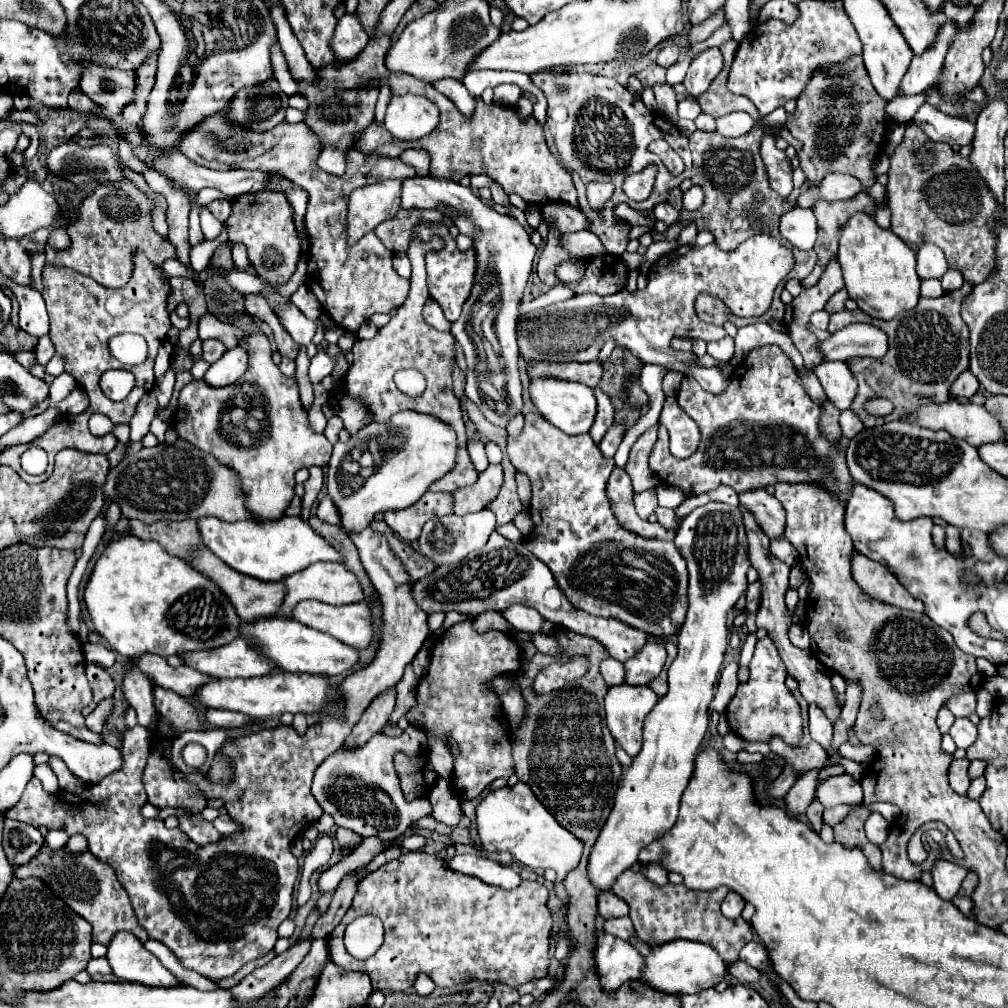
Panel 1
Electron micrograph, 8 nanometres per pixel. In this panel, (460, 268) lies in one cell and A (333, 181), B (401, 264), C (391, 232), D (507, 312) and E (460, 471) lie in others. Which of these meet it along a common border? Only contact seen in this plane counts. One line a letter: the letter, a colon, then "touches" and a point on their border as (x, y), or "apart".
A: apart
B: apart
C: touches (423, 223)
D: touches (471, 286)
E: touches (426, 273)

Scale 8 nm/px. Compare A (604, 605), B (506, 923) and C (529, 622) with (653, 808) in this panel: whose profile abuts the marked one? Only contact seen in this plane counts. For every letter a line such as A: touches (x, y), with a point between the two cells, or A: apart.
A: touches (688, 583)
B: apart
C: apart

